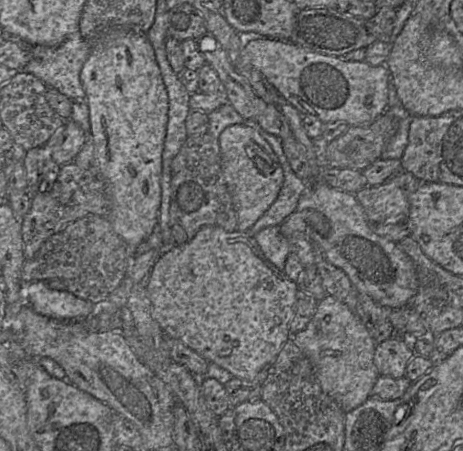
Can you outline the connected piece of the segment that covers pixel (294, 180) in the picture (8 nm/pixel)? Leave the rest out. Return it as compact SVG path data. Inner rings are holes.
M257 122L253 123L252 126L256 127L262 137L270 144L284 173L284 182L277 199L247 231L254 237L256 233L266 227L280 226L284 219L296 210L300 198L307 191L311 182L306 182L295 174L284 153L281 139L265 132Z

